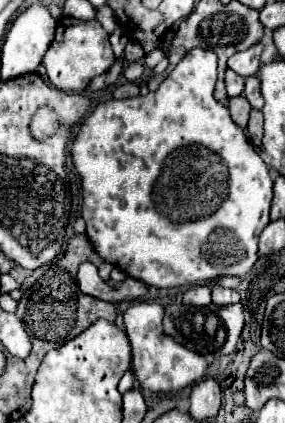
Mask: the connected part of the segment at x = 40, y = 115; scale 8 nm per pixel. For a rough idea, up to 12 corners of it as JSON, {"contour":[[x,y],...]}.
{"contour":[[48,108],[32,116],[32,136],[50,138],[60,128],[56,112]]}

